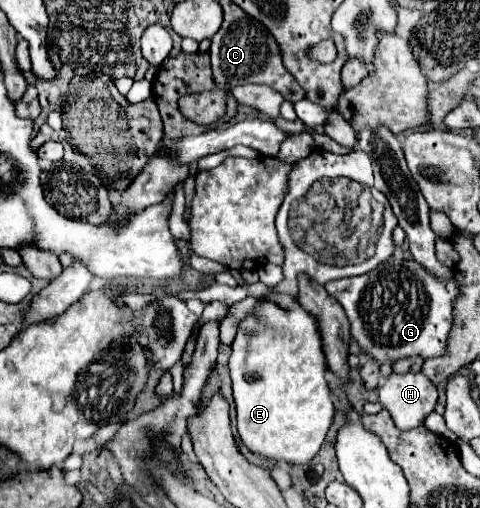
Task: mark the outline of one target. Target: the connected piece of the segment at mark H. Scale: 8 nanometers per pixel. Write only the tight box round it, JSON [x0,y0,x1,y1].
[378,372,438,430]

